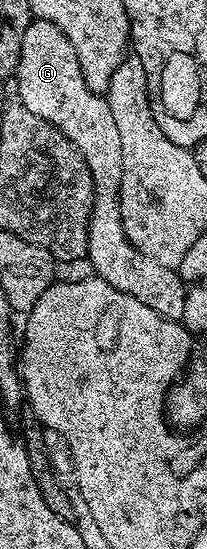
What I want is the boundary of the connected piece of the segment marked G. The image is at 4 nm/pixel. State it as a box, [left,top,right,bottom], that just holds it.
[17,18,189,322]

